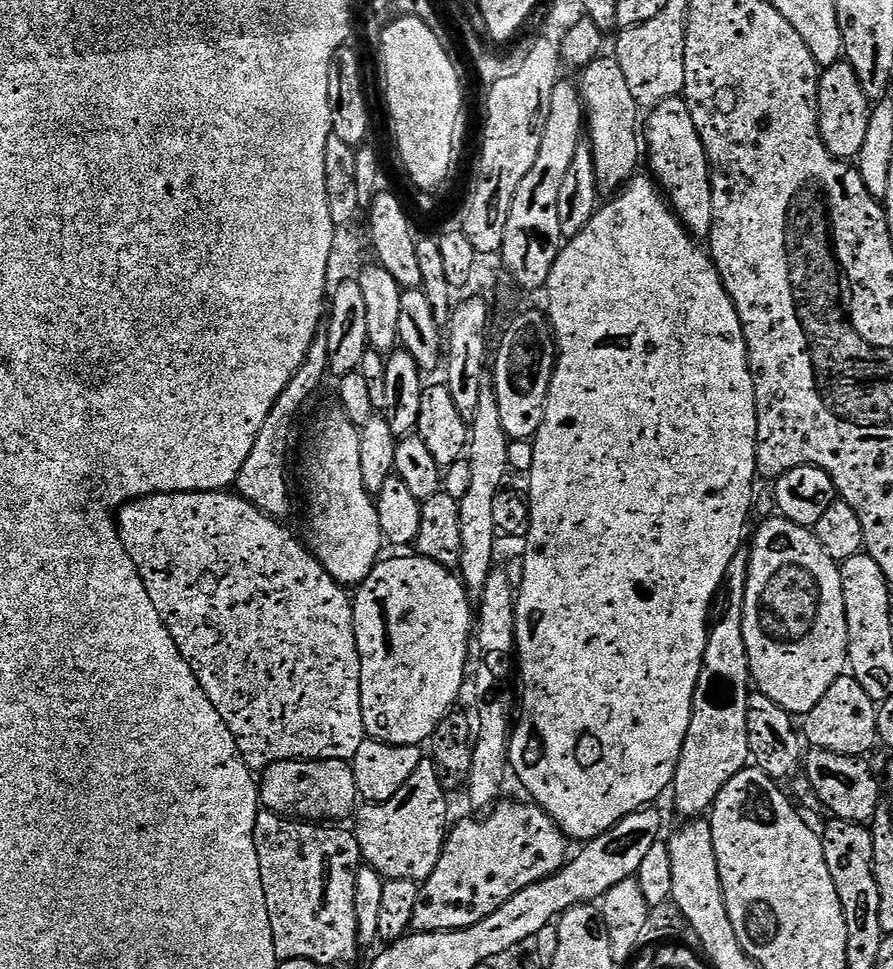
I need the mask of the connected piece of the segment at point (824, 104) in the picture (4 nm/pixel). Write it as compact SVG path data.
M849 63L831 64L830 67L823 69L818 107L820 137L824 140L824 145L832 151L837 160L855 161L866 142L872 108L868 95L864 92L863 85L860 84L860 76Z

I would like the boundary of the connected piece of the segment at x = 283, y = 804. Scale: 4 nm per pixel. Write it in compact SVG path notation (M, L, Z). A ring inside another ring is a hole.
M287 760L286 762L278 762L263 769L258 780L258 787L260 789L260 803L267 811L277 812L280 816L301 822L351 821L358 811L358 801L361 799L358 782L354 778L354 770L351 763L346 760Z

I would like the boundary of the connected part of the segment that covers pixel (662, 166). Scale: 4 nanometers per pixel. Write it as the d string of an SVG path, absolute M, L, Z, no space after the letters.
M683 97L667 99L651 109L646 120L644 140L646 152L652 155L651 175L658 181L661 189L677 215L684 221L689 232L704 238L711 233L712 225L712 167L708 165L704 143L698 134L697 124L688 103Z

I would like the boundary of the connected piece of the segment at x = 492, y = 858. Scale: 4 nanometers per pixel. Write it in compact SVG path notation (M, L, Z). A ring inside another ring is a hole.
M500 802L495 805L485 815L485 820L464 820L460 825L453 827L449 831L447 840L444 841L444 855L440 857L438 866L434 870L431 878L423 881L422 884L422 920L424 916L424 924L422 924L425 932L448 932L458 931L461 928L468 928L474 926L475 923L482 922L484 918L490 917L496 910L504 903L509 902L512 896L518 894L522 890L526 890L526 886L534 886L538 882L545 880L547 876L553 876L556 872L561 872L565 864L570 859L570 851L568 852L568 842L570 843L570 836L557 823L555 817L547 811L547 809L540 807L535 802L527 802L528 804L504 804Z

